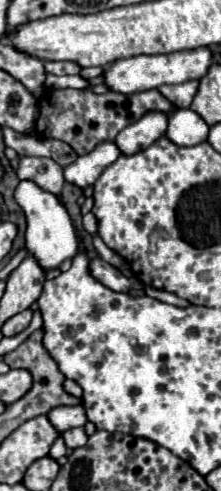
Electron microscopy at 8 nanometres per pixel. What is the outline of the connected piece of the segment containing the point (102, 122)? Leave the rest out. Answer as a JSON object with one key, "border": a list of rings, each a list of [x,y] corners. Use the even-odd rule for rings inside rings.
{"border":[[[52,88],[46,90],[46,94],[40,98],[40,116],[36,120],[36,132],[40,136],[56,138],[70,144],[82,156],[94,150],[100,142],[114,140],[122,128],[134,124],[142,114],[150,110],[170,112],[172,108],[174,106],[158,90],[146,90],[134,94],[120,94],[120,92],[94,94],[90,88],[86,90]]]}

